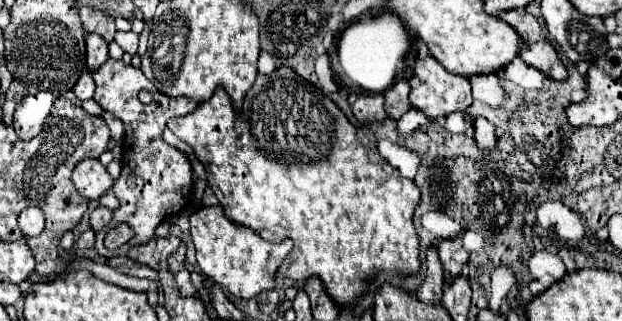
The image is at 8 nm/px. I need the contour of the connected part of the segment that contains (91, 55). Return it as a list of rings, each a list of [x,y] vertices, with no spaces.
[[[90,33],[86,37],[86,67],[88,71],[98,71],[100,63],[104,63],[108,59],[108,43],[96,35]]]

